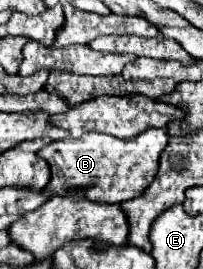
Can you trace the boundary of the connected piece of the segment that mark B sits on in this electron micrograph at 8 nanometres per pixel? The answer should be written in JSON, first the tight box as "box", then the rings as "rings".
{"box":[38,129,166,203],"rings":[[[148,129],[132,141],[122,141],[102,133],[86,133],[80,139],[54,141],[38,151],[50,165],[50,183],[44,187],[46,197],[70,195],[82,191],[88,201],[94,203],[122,203],[138,197],[156,177],[158,159],[166,147],[166,129]]]}

